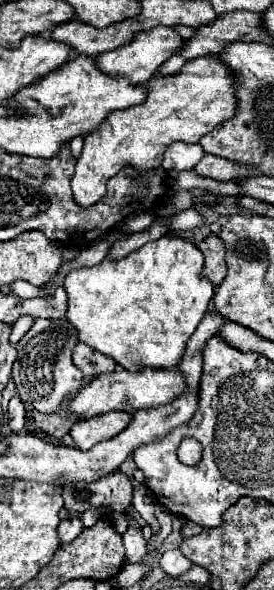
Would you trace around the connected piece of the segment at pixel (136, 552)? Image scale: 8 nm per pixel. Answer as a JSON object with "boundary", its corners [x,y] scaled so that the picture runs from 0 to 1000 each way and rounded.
{"boundary":[[[460,866],[460,876],[467,876],[467,897],[445,907],[460,944],[474,954],[504,954],[533,941],[533,917],[518,910],[518,890],[474,873],[474,866]]]}

